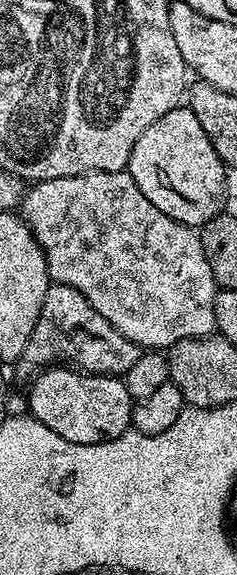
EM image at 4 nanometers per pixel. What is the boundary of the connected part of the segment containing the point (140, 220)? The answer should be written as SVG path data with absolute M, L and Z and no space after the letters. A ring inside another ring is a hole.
M129 170L89 171L86 175L35 182L22 198L20 215L44 253L51 280L79 291L104 321L124 333L137 347L169 349L176 341L215 334L216 284L212 269L208 269L208 257L204 257L201 234L160 213L140 193Z

